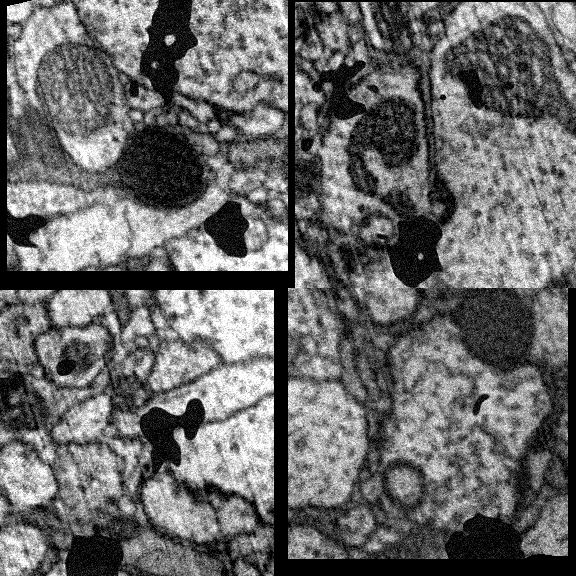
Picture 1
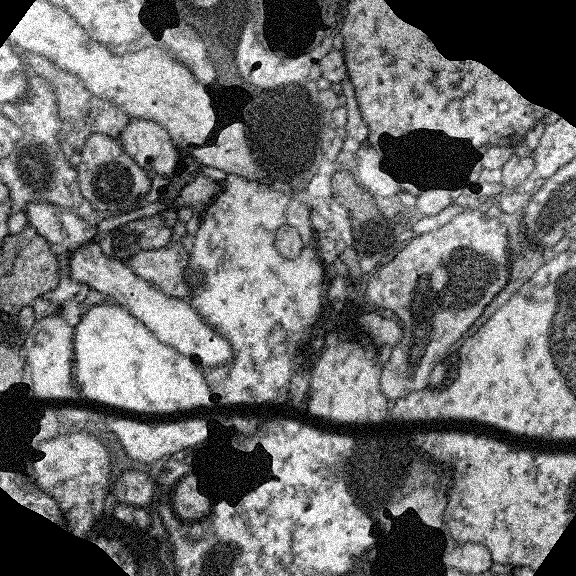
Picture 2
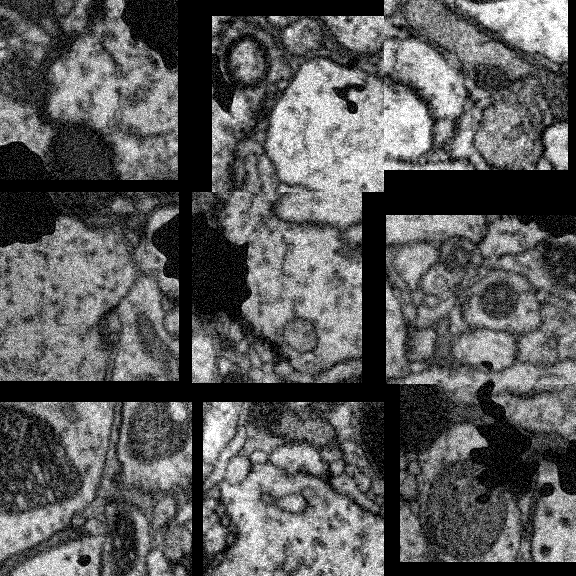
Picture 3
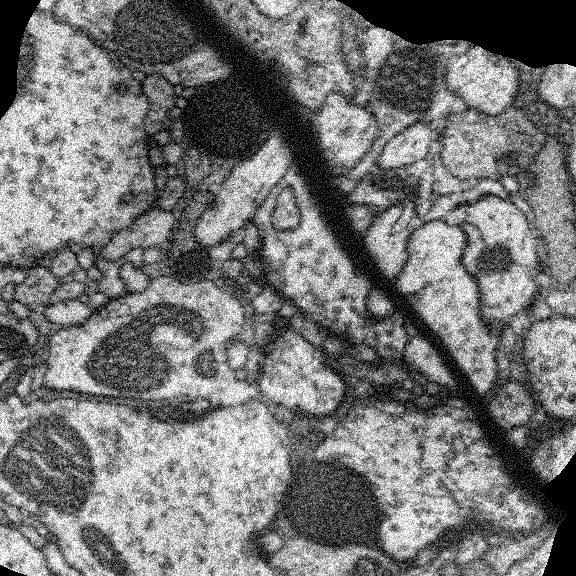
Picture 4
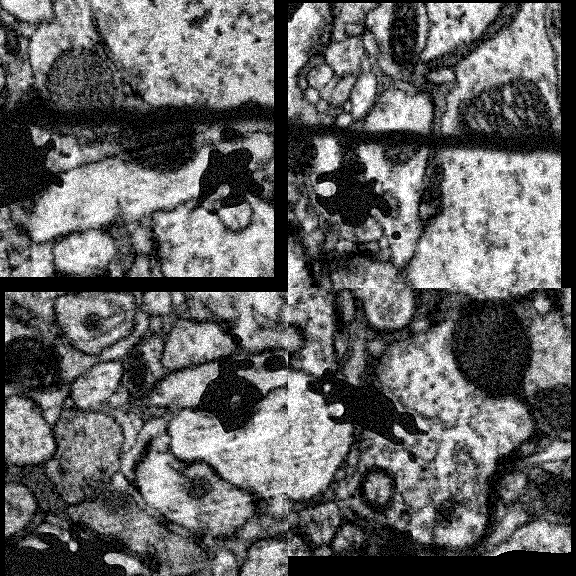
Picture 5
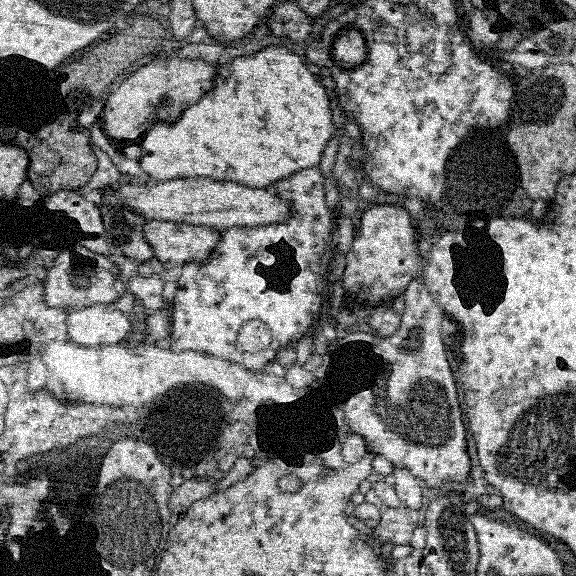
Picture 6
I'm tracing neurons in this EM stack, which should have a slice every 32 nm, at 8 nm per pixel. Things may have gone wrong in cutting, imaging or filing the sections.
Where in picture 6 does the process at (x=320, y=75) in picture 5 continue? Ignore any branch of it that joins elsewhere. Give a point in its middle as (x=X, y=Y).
(x=366, y=513)

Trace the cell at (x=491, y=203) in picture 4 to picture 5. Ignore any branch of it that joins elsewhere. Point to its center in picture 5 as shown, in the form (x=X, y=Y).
(x=192, y=495)

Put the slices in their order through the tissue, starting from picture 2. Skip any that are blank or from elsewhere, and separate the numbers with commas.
2, 3, 1, 6, 5, 4

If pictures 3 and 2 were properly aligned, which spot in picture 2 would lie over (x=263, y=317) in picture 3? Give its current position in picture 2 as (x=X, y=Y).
(x=308, y=281)

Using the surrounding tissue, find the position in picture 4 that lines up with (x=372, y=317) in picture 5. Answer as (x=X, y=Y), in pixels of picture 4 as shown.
(x=334, y=377)

